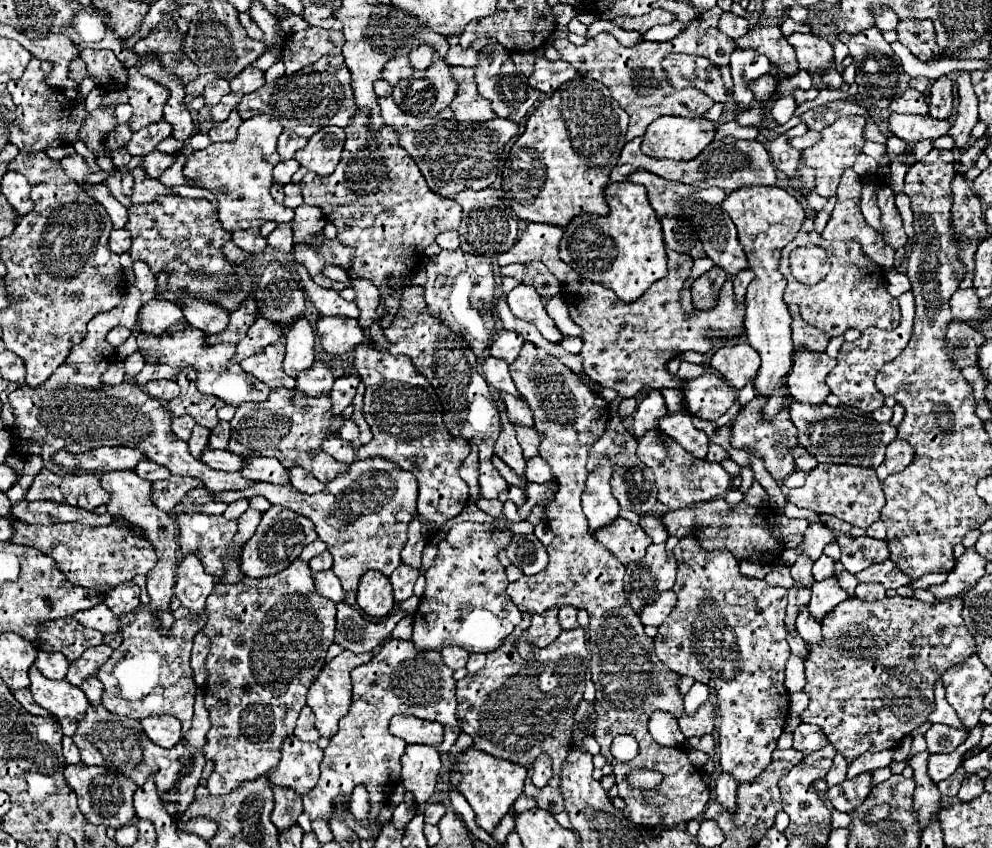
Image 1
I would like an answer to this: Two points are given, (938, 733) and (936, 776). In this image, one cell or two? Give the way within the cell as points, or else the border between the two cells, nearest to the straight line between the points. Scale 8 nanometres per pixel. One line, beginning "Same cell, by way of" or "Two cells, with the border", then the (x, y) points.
Two cells, with the border (930, 754), (949, 753), (953, 752), (953, 750), (956, 750), (957, 748)

